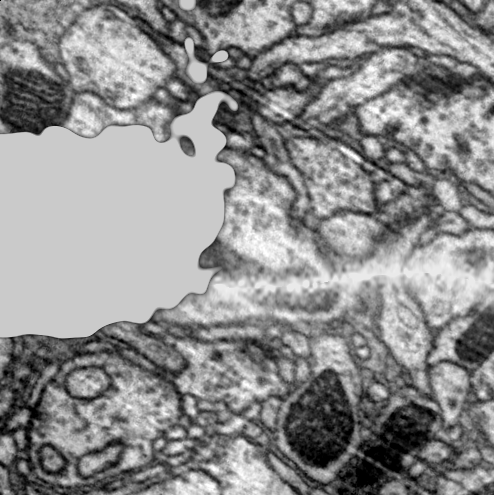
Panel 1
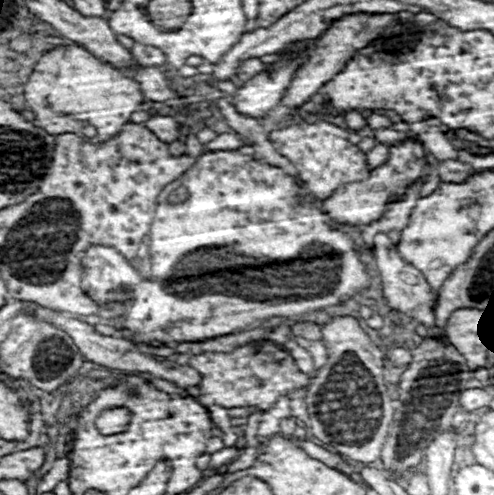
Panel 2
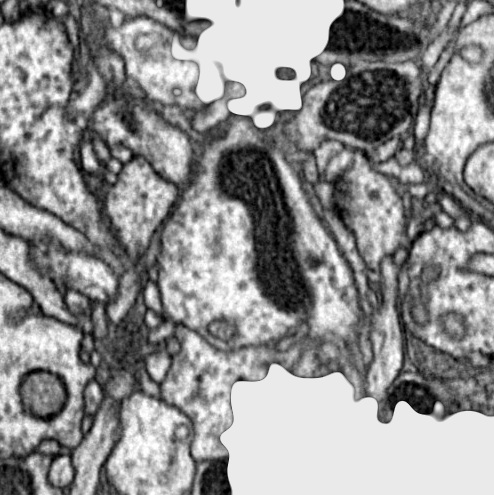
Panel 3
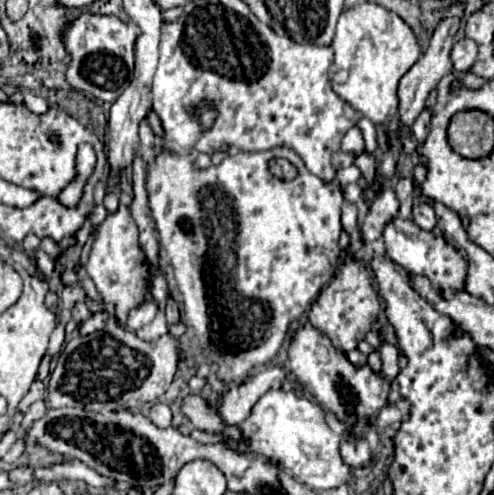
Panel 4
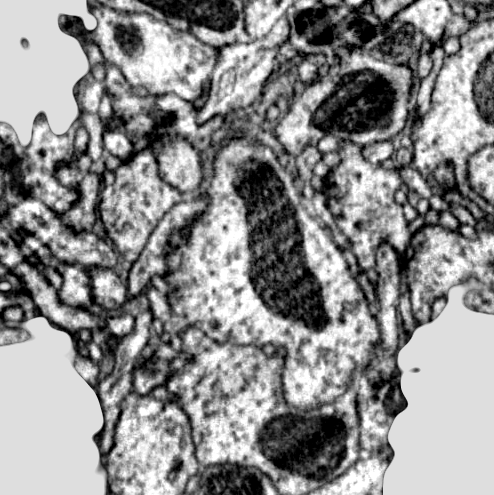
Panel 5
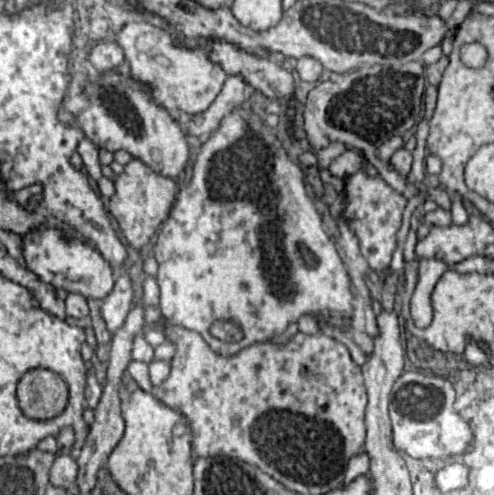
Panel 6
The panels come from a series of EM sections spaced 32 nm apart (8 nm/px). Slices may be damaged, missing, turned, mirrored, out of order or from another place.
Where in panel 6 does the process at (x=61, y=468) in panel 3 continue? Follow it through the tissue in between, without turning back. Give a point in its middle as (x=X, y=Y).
(x=64, y=473)

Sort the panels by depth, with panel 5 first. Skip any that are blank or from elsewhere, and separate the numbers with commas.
5, 1, 2, 3, 4, 6

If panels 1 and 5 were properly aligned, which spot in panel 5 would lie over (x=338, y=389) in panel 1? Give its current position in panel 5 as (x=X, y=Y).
(x=325, y=105)

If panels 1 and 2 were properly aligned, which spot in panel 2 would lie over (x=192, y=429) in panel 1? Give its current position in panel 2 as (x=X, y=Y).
(x=228, y=438)

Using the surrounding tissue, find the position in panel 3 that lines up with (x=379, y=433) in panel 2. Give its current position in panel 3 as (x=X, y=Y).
(x=385, y=66)

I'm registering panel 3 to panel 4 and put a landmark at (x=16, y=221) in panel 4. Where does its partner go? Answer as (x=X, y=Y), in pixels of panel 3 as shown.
(x=479, y=239)

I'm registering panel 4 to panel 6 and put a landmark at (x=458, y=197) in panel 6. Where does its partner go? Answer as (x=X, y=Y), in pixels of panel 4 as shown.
(x=31, y=266)

